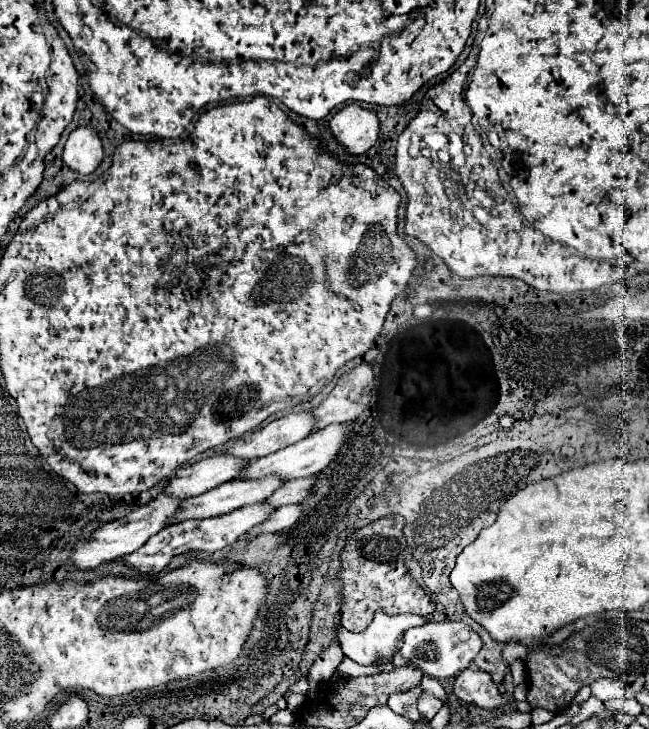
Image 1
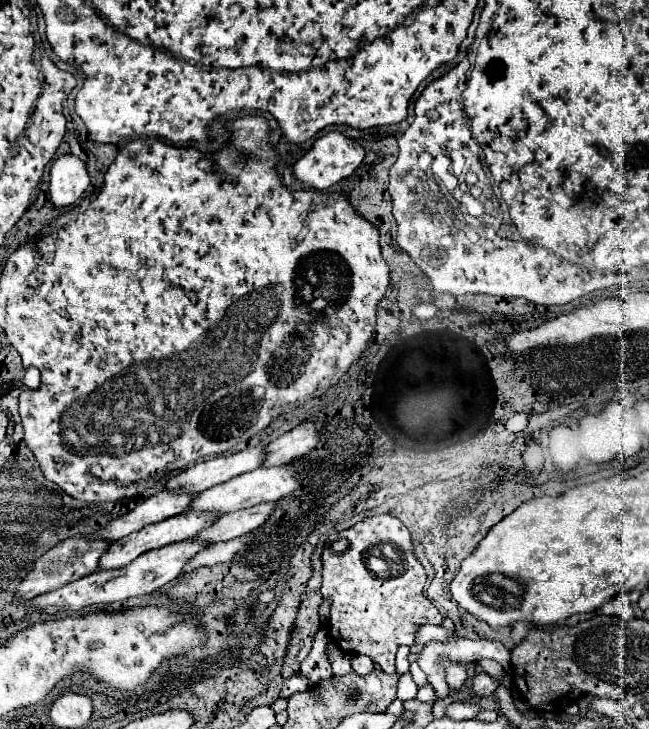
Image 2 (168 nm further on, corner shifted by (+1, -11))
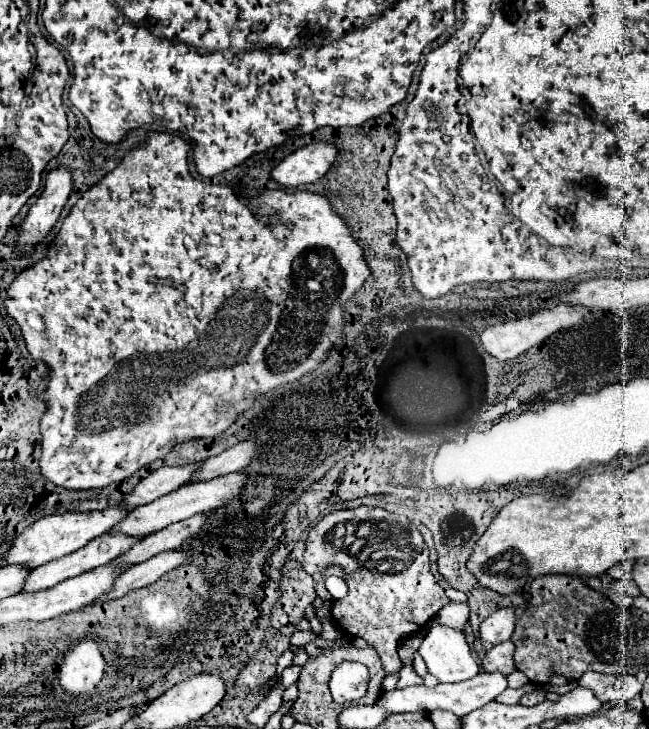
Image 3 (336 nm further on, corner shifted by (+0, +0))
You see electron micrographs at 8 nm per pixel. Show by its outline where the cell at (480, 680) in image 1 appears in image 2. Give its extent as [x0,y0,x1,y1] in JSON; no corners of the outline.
[472,671,500,695]

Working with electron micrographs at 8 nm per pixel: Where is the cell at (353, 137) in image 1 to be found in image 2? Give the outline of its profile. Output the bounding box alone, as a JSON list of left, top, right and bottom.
[292,133,364,191]

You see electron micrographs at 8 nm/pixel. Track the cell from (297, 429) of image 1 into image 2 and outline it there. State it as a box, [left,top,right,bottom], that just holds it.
[166,447,264,493]

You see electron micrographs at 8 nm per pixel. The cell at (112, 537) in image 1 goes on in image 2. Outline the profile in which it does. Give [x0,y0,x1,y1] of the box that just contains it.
[14,539,108,601]

